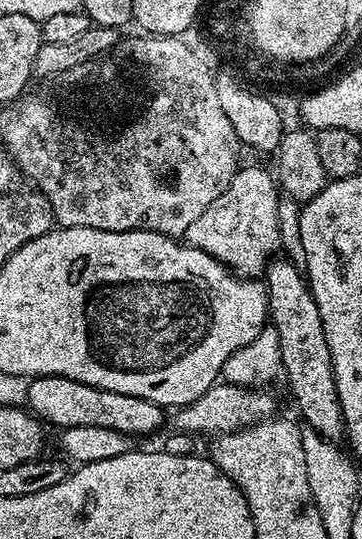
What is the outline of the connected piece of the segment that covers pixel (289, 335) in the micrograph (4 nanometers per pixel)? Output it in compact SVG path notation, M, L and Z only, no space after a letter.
M277 257L265 268L263 282L265 292L269 294L271 329L279 337L281 360L285 369L283 379L286 384L289 382L289 391L305 418L304 426L324 439L340 440L345 433L345 422L335 385L331 349L327 349L323 317L319 317L319 305L315 305L309 281L303 271L289 259Z

